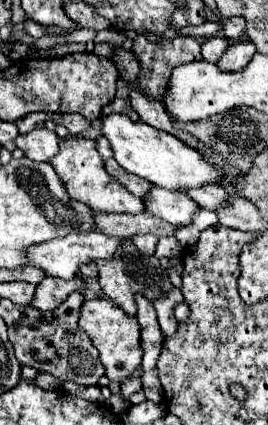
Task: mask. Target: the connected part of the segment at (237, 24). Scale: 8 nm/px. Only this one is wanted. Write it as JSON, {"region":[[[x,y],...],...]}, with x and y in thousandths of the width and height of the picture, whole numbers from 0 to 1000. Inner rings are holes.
{"region":[[[858,38],[836,47],[836,85],[843,89],[881,94],[910,75],[910,66],[918,66],[918,52],[903,38]]]}

